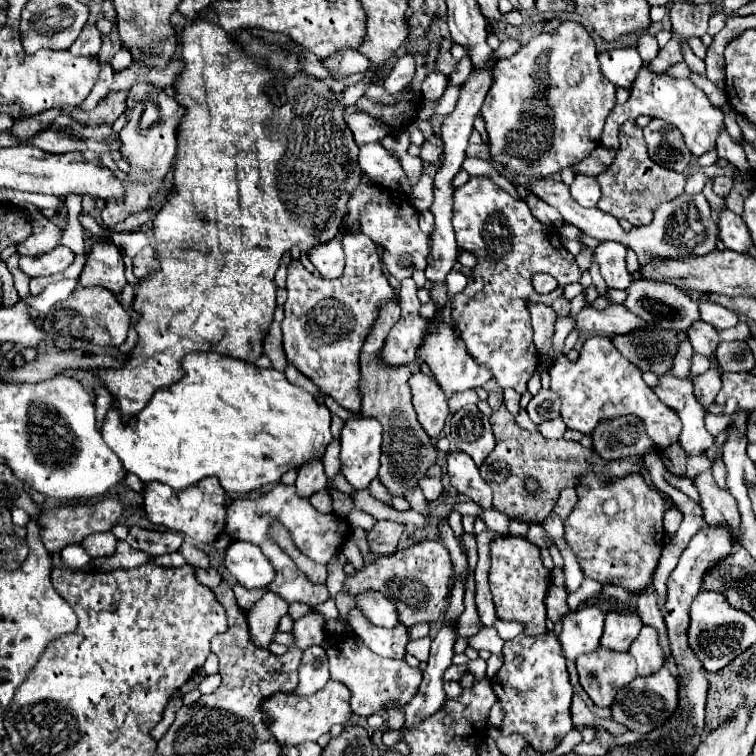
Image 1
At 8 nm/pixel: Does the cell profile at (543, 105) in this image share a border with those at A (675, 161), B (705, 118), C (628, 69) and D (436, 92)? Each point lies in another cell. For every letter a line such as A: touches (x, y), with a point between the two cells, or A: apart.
A: apart
B: touches (604, 124)
C: touches (604, 74)
D: apart

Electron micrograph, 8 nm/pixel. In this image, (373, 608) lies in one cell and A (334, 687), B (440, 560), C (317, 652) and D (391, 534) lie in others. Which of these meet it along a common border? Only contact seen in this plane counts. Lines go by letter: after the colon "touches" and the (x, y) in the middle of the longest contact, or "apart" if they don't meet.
A: apart
B: touches (384, 597)
C: apart
D: apart

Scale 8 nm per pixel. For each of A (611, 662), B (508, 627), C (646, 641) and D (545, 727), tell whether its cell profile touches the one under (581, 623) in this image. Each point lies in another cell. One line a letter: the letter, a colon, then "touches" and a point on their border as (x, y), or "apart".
A: touches (586, 653)
B: apart
C: apart
D: touches (561, 647)

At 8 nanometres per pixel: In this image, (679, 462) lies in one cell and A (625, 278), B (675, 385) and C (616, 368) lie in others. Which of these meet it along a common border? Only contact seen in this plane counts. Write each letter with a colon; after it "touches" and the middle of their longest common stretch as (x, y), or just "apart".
A: apart
B: touches (683, 447)
C: touches (668, 444)

